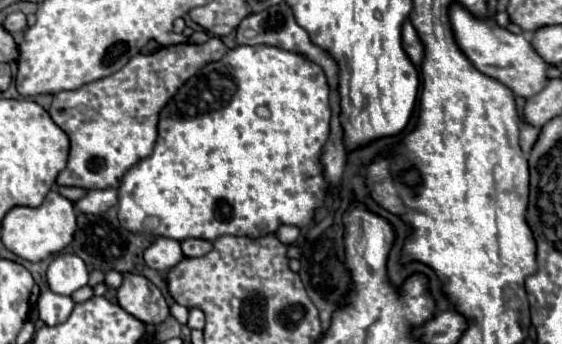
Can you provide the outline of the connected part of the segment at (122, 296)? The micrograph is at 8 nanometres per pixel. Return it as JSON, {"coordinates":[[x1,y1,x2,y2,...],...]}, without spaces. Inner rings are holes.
{"coordinates":[[124,273,122,277,122,285,116,289,120,307,148,325,160,325,170,315,160,289,142,275]]}

